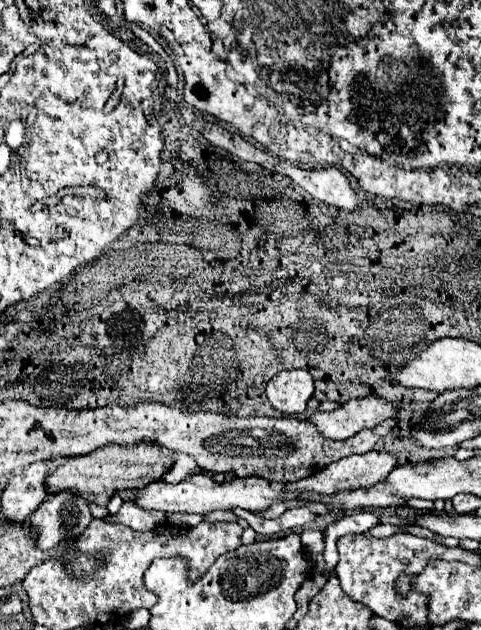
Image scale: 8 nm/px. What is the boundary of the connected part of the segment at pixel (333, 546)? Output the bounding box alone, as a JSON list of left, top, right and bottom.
[323,512,379,570]

